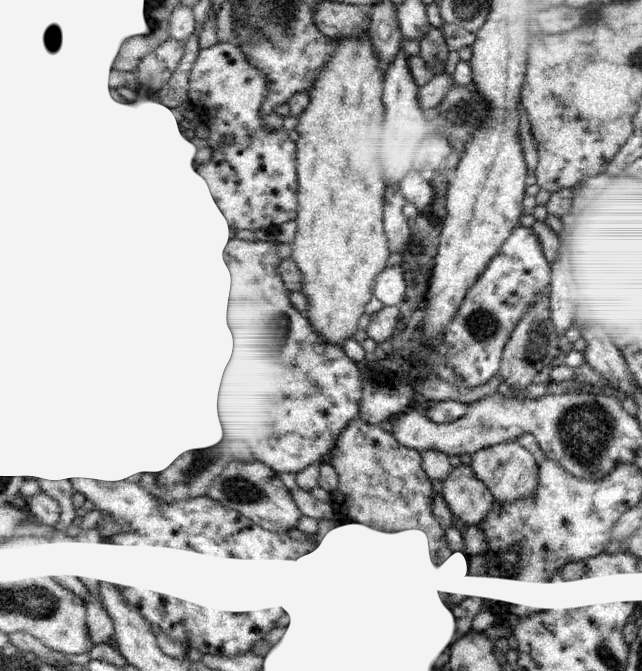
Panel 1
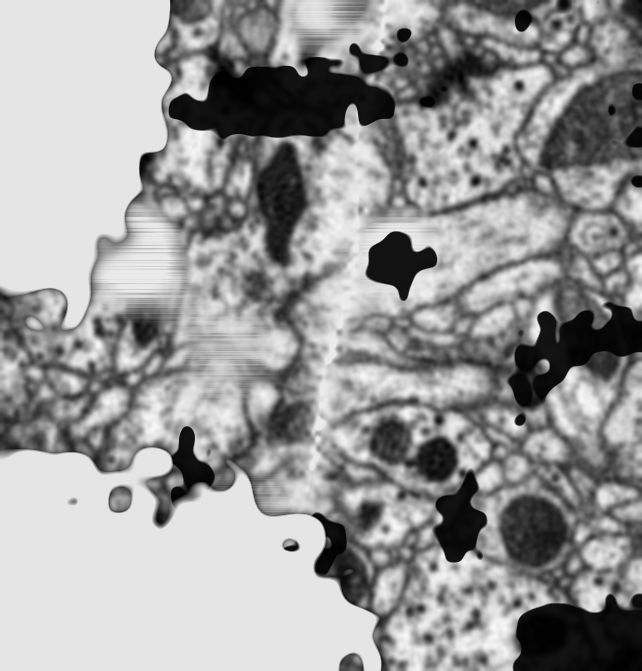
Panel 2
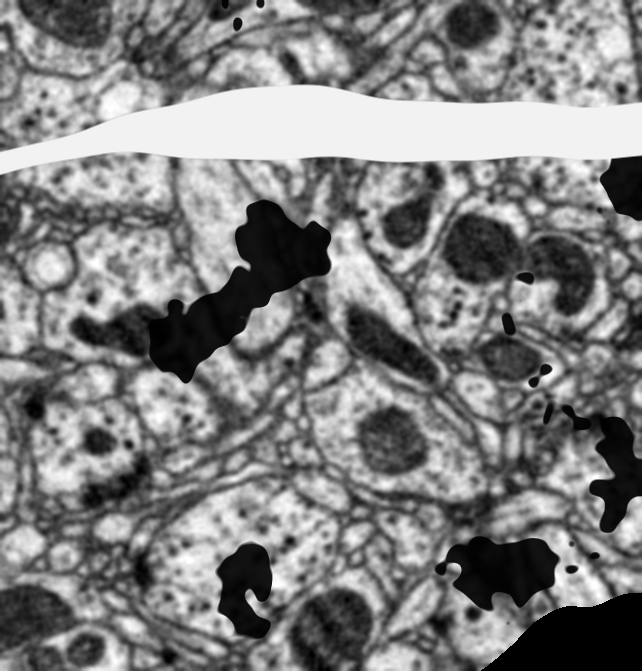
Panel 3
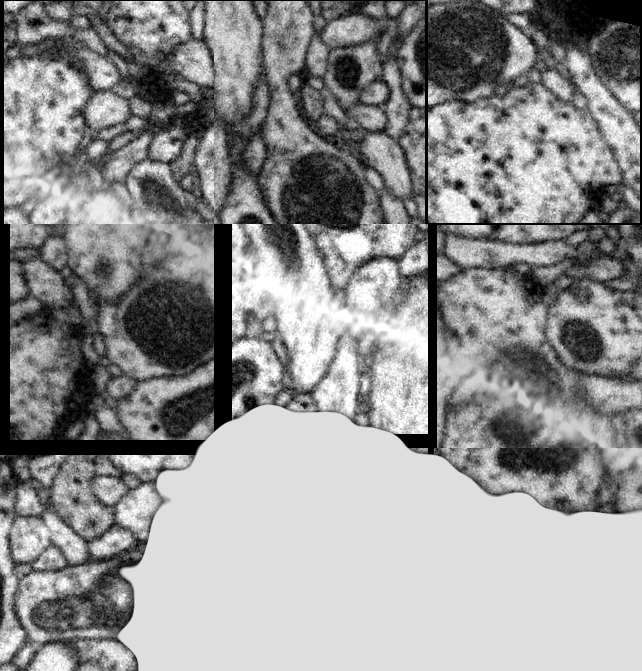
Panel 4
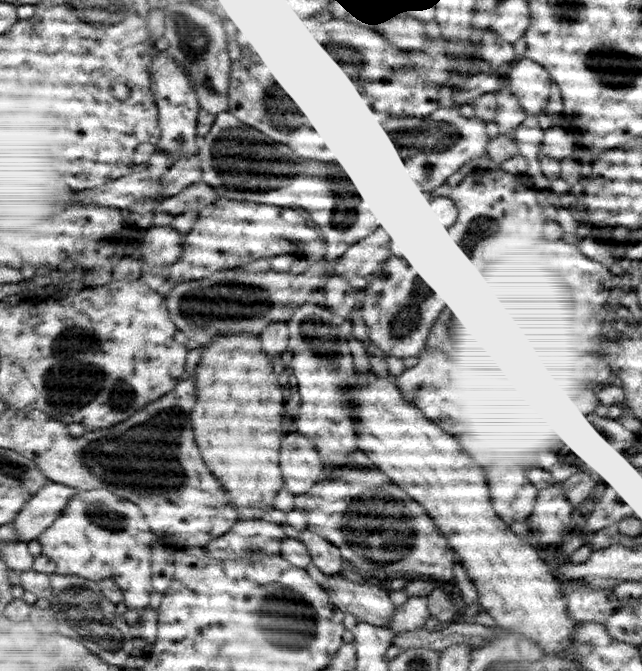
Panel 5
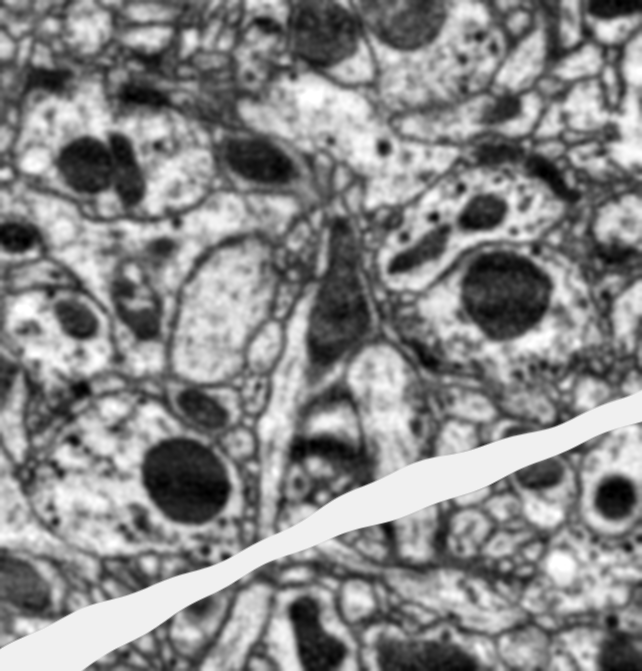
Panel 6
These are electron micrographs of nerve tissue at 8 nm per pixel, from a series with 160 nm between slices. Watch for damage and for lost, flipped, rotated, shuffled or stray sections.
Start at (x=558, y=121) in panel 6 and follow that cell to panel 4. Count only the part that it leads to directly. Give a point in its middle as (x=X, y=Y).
(x=74, y=547)

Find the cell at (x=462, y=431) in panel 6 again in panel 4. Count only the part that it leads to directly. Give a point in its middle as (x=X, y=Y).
(x=213, y=156)

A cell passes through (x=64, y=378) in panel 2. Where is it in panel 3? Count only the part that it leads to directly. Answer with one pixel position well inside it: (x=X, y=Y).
(x=357, y=534)

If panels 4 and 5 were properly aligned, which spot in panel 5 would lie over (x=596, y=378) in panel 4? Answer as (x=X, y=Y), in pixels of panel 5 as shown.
(x=71, y=489)

